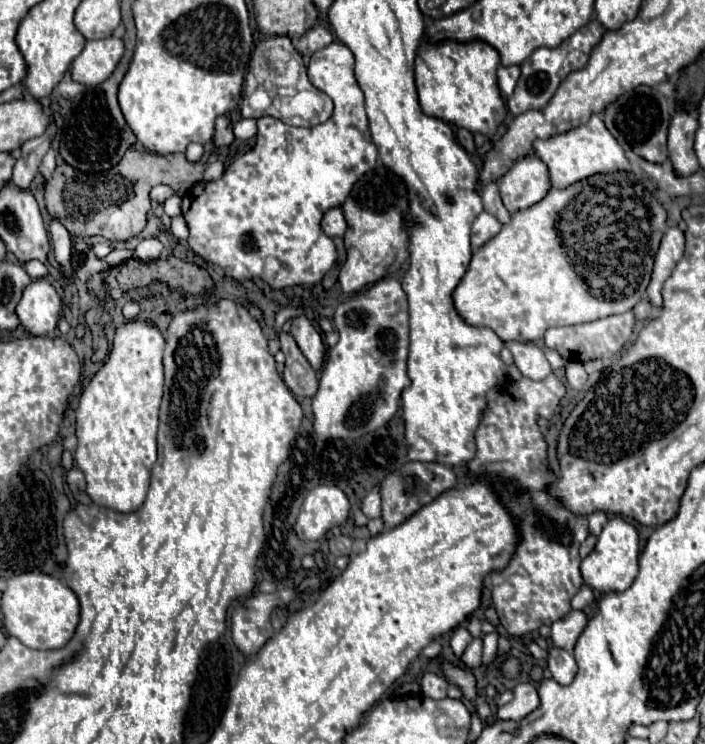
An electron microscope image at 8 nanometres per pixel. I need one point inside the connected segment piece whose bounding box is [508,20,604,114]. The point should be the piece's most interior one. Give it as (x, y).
(542, 73)

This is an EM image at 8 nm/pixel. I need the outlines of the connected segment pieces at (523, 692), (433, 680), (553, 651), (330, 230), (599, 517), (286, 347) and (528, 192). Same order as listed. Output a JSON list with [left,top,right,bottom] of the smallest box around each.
[[494,682,540,722],[420,674,448,700],[548,648,578,684],[322,208,348,238],[588,512,608,536],[278,332,318,398],[498,156,552,212]]

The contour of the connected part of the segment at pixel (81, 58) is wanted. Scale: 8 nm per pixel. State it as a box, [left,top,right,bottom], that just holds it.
[70,36,124,86]

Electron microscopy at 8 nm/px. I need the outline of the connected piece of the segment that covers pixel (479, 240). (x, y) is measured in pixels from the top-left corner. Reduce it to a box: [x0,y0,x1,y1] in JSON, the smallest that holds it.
[472,212,502,248]

